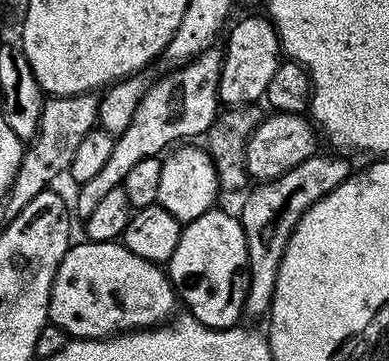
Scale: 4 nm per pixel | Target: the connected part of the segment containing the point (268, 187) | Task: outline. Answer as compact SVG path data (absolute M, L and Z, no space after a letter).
M317 151L278 179L259 182L255 186L256 190L238 210L248 248L248 283L244 294L244 313L247 316L260 317L263 313L265 316L271 310L278 267L298 219L311 205L321 201L354 172L354 165L344 158L347 156L328 153Z

